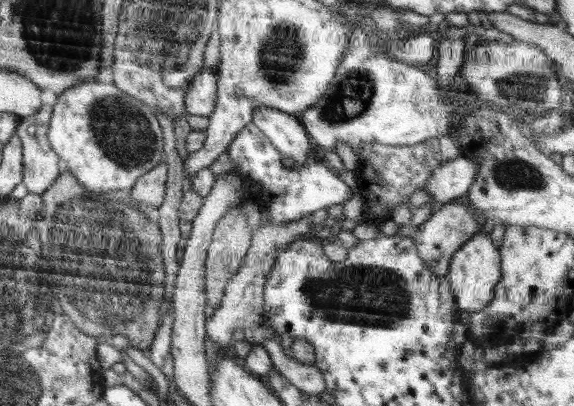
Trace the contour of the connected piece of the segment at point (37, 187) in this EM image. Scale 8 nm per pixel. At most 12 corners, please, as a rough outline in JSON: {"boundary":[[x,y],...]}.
{"boundary":[[54,100],[22,117],[23,179],[41,195],[63,171],[47,141]]}

